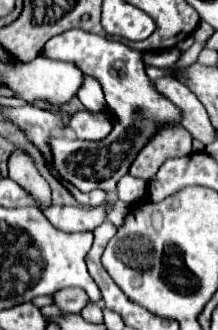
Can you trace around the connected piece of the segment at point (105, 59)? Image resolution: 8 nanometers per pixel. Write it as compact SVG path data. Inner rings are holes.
M71 29L49 39L43 47L43 55L47 55L47 59L73 61L83 73L97 77L103 85L107 107L111 111L121 111L119 123L115 123L113 131L99 143L65 137L51 139L55 169L59 175L71 181L79 191L103 189L111 199L117 181L127 175L135 155L139 155L139 151L151 141L151 135L159 133L163 127L181 123L181 109L163 93L159 93L155 83L147 77L143 53L121 41L111 41L83 29Z

